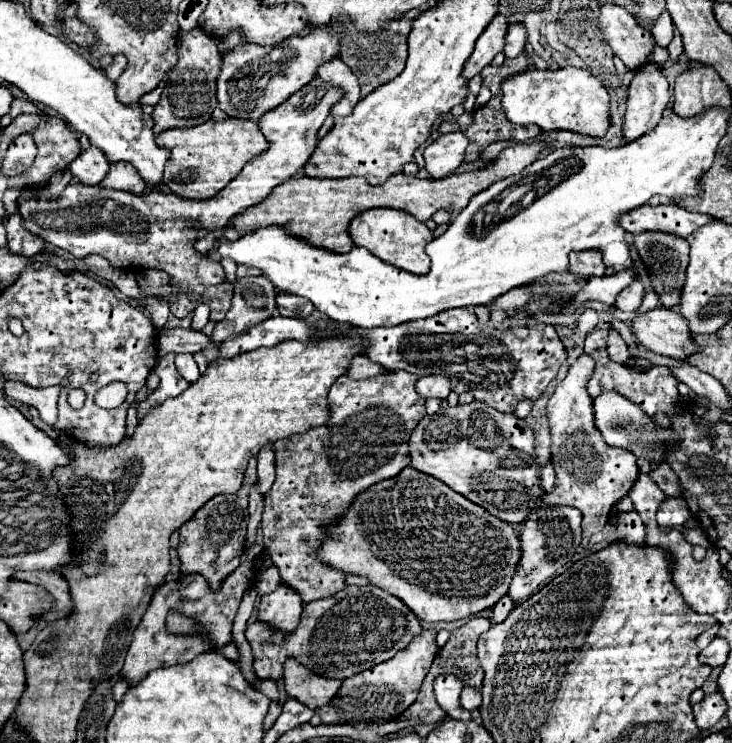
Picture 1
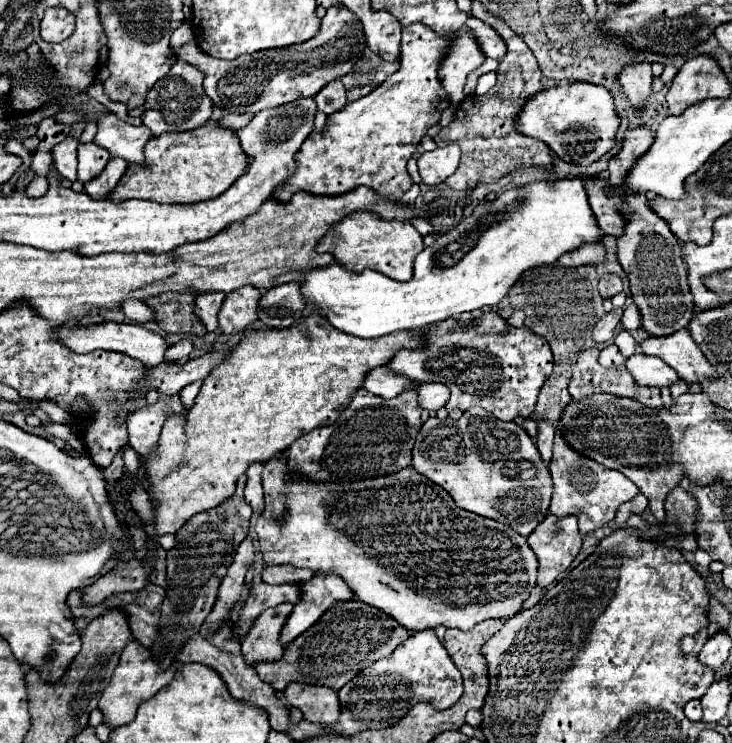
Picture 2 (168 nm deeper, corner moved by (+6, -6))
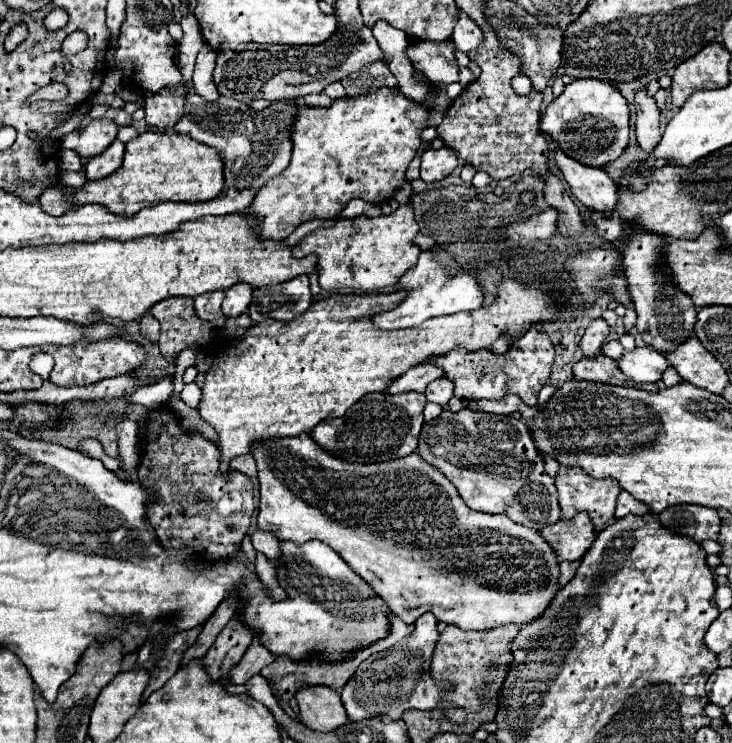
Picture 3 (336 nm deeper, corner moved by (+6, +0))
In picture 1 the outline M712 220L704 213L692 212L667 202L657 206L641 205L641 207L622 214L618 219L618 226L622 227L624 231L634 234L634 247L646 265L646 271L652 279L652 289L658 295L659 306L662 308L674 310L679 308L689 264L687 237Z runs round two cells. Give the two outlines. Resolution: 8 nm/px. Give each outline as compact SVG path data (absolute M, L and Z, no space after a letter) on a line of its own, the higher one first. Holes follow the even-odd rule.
M664 202L657 206L649 204L636 207L618 219L618 226L632 234L665 231L687 238L690 233L712 221L704 213L692 212L678 205Z
M650 231L634 234L634 247L640 259L646 265L646 271L652 279L652 289L659 297L659 306L677 310L680 306L682 288L686 282L686 270L689 264L689 244L687 238L678 237L665 231Z

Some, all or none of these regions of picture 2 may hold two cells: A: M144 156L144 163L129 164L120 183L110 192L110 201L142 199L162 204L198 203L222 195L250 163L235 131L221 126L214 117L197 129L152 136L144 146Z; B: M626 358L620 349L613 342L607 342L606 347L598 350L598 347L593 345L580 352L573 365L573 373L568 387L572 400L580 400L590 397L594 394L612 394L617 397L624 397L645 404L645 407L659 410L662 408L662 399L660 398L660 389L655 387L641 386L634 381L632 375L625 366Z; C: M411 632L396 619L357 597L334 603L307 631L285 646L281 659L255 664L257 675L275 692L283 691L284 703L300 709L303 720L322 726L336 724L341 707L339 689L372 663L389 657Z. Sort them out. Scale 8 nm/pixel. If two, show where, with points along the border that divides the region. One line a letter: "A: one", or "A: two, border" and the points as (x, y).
A: one
B: two, border (599, 350), (597, 358), (598, 362), (603, 366), (624, 366)
C: two, border (283, 692), (291, 681), (329, 686), (338, 692)

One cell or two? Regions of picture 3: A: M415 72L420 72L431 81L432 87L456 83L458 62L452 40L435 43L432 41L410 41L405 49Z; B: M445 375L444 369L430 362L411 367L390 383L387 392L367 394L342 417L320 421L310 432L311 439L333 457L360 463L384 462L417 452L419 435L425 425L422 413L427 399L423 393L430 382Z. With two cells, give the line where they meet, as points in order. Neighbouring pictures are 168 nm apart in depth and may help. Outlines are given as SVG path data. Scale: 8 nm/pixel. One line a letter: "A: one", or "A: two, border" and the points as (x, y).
A: one
B: two, border (386, 392), (395, 394), (417, 391), (422, 394)

